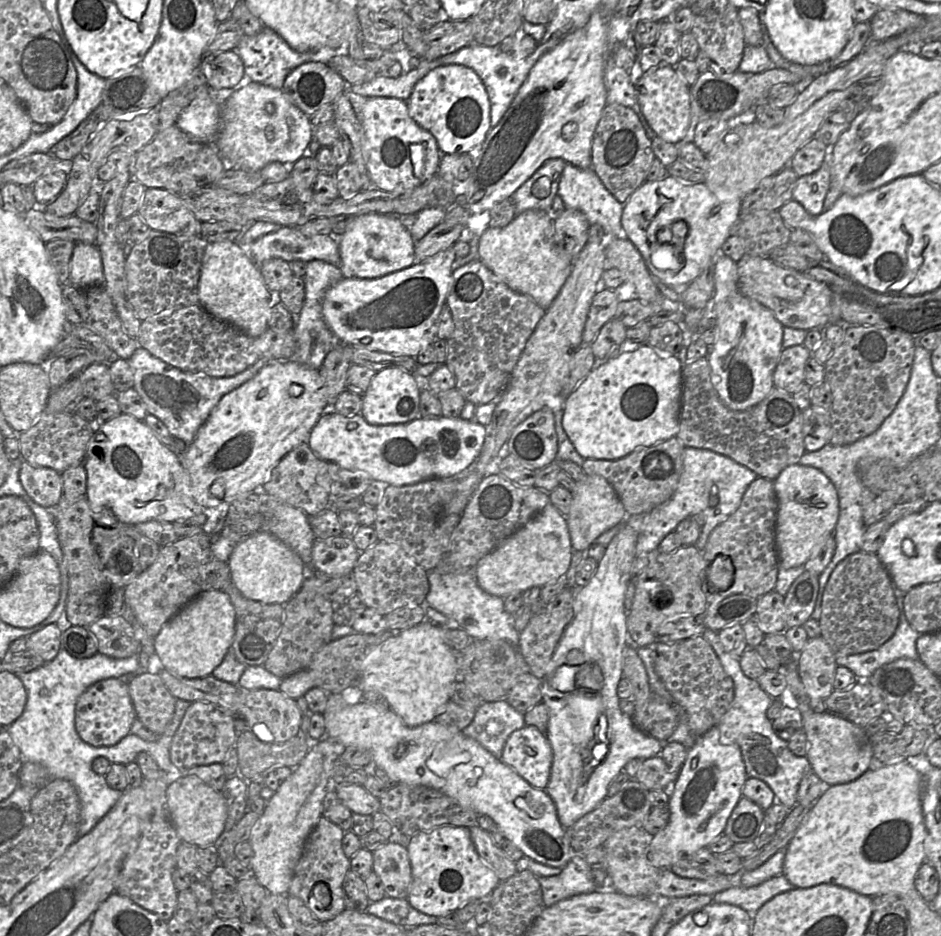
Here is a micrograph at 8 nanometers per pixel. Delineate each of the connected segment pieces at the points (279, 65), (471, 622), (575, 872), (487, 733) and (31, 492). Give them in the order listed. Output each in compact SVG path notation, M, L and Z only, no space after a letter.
M264 27L256 36L244 35L235 51L244 65L244 73L252 82L272 88L281 89L287 75L299 65L312 61L315 51L299 52L292 49L287 42L270 28Z
M429 571L428 581L428 607L455 620L474 639L504 640L518 649L519 632L514 626L514 615L504 609L504 598L491 595L479 586L474 573L439 574Z
M575 855L558 875L537 877L546 907L574 895L596 891L592 868L583 855Z
M505 700L483 702L476 710L472 722L462 731L464 735L475 739L495 757L501 759L503 747L512 732L524 727L524 713L516 711Z
M23 461L19 478L29 497L40 506L51 509L59 504L63 497L62 474L47 467L33 467Z

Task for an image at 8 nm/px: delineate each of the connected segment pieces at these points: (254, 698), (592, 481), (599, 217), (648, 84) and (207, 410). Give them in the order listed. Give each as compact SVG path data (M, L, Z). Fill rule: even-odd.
M239 688L239 713L245 716L249 729L257 738L267 743L286 742L300 731L301 710L295 699L280 690Z
M586 475L576 481L571 491L572 501L569 514L566 516L571 544L574 551L585 551L602 533L624 523L627 513L612 485L602 476Z
M566 163L558 186L558 195L563 200L565 208L582 212L590 225L599 224L607 235L626 238L621 225L623 204L621 204L604 186L592 168L582 169Z
M661 61L654 69L635 75L634 86L641 111L656 136L673 144L690 137L690 86L678 75L675 66Z
M138 347L127 360L134 371L133 388L143 399L149 414L156 416L175 437L190 445L199 428L205 423L214 407L227 393L252 379L259 370L248 367L230 377L212 377L205 373L185 372Z

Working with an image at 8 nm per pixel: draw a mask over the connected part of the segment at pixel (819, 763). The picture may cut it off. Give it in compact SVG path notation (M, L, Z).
M796 661L785 667L780 667L778 671L783 672L787 684L797 699L797 708L802 716L802 729L807 737L806 758L817 777L832 786L849 783L865 773L870 767L873 756L869 736L865 729L828 711L814 712L809 706L810 698L807 696L800 679Z

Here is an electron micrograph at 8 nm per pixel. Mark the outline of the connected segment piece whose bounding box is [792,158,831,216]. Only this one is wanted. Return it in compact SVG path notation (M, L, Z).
M828 158L816 172L798 177L792 200L800 203L810 215L818 216L824 212L824 199L830 187L831 170Z

